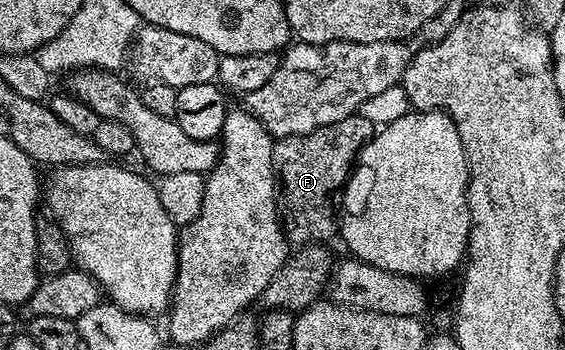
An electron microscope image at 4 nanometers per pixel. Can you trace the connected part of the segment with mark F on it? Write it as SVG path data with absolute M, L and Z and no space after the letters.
M359 112L336 124L324 124L324 128L316 128L307 134L275 141L274 172L280 187L284 229L295 247L326 244L333 234L335 237L339 233L336 199L354 169L358 151L370 143L375 133L376 126Z

